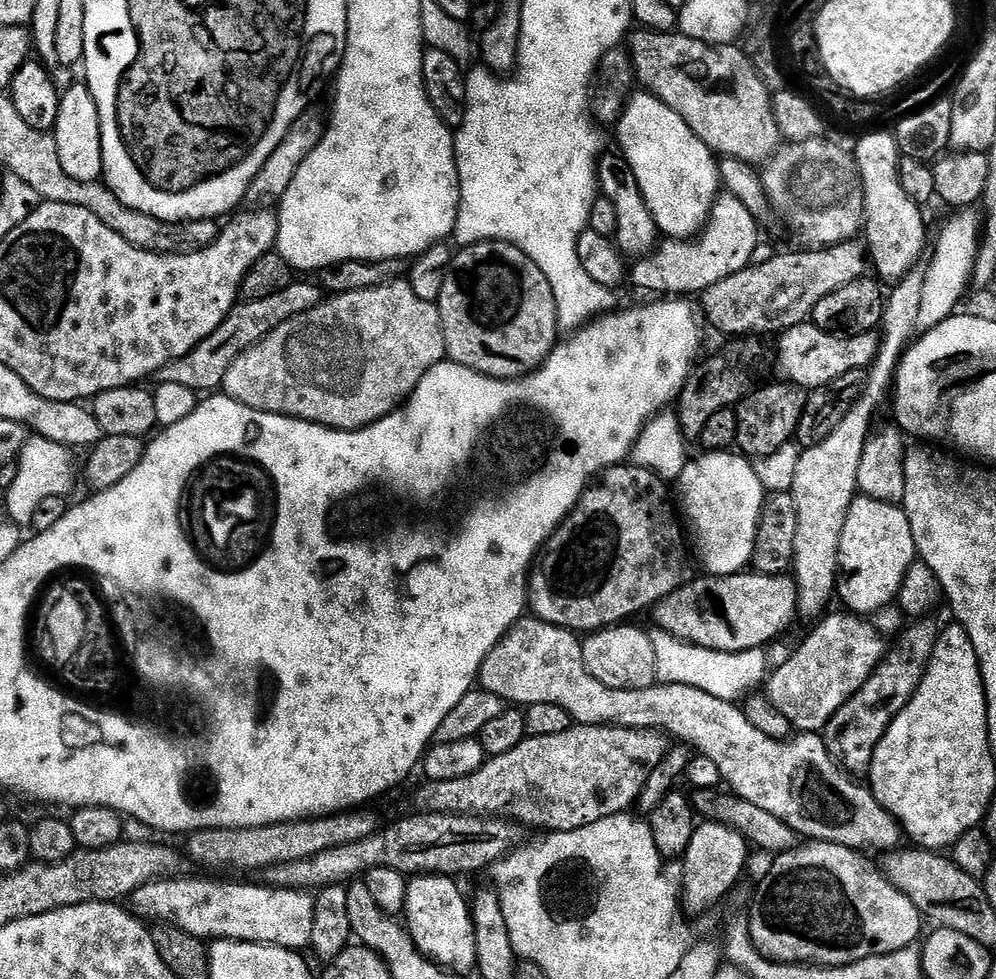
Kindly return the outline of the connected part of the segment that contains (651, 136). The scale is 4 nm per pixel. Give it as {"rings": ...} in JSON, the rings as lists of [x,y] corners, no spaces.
{"rings":[[[637,91],[631,97],[616,128],[623,157],[638,178],[659,231],[672,238],[695,237],[708,223],[713,204],[722,192],[720,164],[713,145],[681,112],[648,92]]]}

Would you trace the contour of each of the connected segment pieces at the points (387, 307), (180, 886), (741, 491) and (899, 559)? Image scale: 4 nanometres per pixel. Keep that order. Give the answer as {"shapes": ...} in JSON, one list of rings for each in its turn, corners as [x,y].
{"shapes":[[[[401,278],[373,288],[337,291],[329,300],[321,299],[318,306],[282,322],[269,336],[234,358],[222,388],[235,400],[264,412],[297,416],[299,420],[313,420],[329,428],[365,428],[399,408],[445,356],[444,323],[439,307],[431,300],[418,298],[411,283]]],[[[176,878],[169,879],[165,885],[165,889],[154,887],[153,883],[145,885],[144,895],[146,894],[147,900],[144,908],[152,916],[164,916],[172,918],[173,923],[181,932],[185,932],[188,936],[194,936],[201,942],[211,941],[213,938],[223,938],[226,940],[253,940],[255,944],[277,944],[283,948],[290,948],[293,950],[304,950],[312,943],[312,927],[316,921],[316,909],[318,907],[317,901],[312,901],[313,893],[308,890],[297,890],[294,888],[286,888],[283,886],[271,886],[272,888],[263,888],[260,884],[215,884],[212,880],[182,880],[176,881]]],[[[705,451],[705,456],[689,459],[678,472],[680,496],[684,499],[682,512],[692,519],[692,528],[700,535],[703,571],[710,576],[735,576],[753,563],[760,521],[765,513],[766,491],[756,473],[756,464],[733,452]]],[[[868,502],[865,505],[864,509],[853,506],[848,512],[840,539],[838,568],[842,573],[842,588],[844,584],[843,607],[853,614],[876,614],[880,609],[889,607],[899,597],[906,574],[918,560],[918,532],[912,529],[912,520],[903,512],[903,507],[879,502]]]]}

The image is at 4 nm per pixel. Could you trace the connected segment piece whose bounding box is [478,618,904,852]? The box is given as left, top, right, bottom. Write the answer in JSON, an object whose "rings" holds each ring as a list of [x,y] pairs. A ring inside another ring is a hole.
{"rings":[[[525,618],[510,629],[508,635],[490,650],[486,662],[480,668],[478,684],[481,689],[496,695],[512,706],[553,704],[562,706],[571,714],[576,724],[607,724],[617,728],[650,728],[663,730],[667,735],[678,737],[701,755],[717,763],[721,781],[730,786],[729,791],[750,804],[774,815],[789,831],[798,832],[802,838],[818,841],[840,842],[853,850],[895,851],[904,840],[899,821],[881,802],[871,788],[850,778],[851,773],[842,769],[833,756],[831,747],[821,733],[804,732],[787,739],[770,737],[754,728],[743,709],[704,692],[692,685],[657,682],[642,690],[626,690],[606,686],[590,670],[584,661],[584,645],[581,637],[571,628],[551,624],[547,620]]]}

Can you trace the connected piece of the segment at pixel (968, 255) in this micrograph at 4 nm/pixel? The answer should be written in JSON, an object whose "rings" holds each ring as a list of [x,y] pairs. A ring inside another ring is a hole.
{"rings":[[[959,211],[958,215],[947,222],[938,238],[936,252],[932,258],[933,265],[922,280],[925,308],[922,324],[925,329],[935,328],[944,320],[948,320],[959,309],[958,304],[971,287],[980,247],[980,218],[974,212],[976,211]]]}

